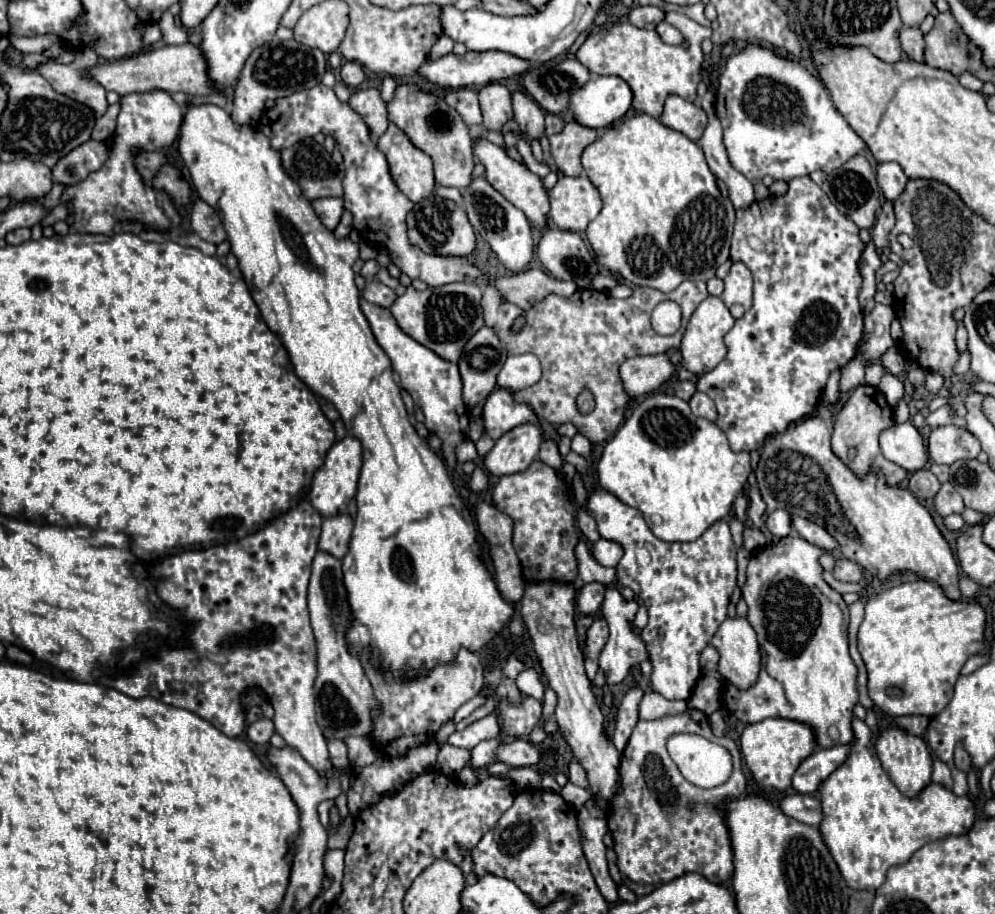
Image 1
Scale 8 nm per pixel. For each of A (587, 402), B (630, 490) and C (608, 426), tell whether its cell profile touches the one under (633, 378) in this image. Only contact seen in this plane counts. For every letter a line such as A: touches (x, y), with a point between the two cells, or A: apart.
A: apart
B: touches (650, 394)
C: touches (627, 359)

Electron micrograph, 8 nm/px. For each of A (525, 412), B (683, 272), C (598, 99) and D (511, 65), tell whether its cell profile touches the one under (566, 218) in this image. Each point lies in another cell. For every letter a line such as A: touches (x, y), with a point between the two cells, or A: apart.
A: apart
B: touches (600, 199)
C: apart
D: apart

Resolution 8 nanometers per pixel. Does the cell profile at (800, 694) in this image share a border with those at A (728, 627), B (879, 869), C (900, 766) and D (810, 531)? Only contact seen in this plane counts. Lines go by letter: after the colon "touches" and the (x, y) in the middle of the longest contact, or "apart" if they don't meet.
A: touches (760, 659)
B: touches (852, 729)
C: apart
D: touches (809, 541)

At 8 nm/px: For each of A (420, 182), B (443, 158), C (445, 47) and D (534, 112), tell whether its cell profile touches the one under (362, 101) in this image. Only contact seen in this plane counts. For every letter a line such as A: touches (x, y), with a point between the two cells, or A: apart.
A: touches (384, 132)
B: touches (387, 111)
C: apart
D: apart

